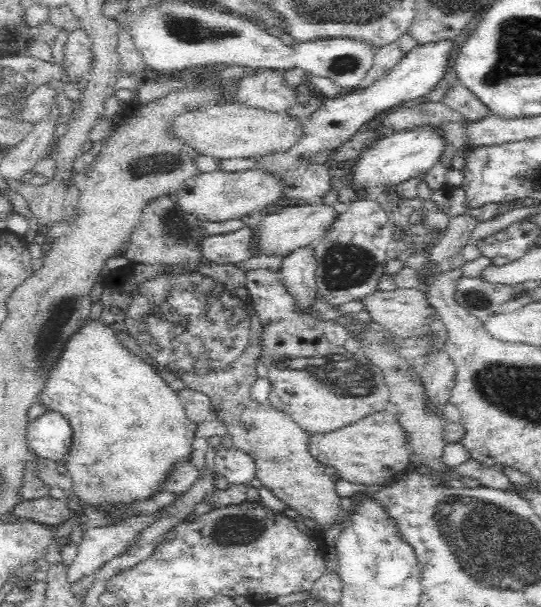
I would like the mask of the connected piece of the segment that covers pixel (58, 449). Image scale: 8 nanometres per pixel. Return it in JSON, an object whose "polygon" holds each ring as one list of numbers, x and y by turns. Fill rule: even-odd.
{"polygon":[[48,410,28,423,27,444,33,456,57,463,66,456,73,440,68,420,57,411]]}

